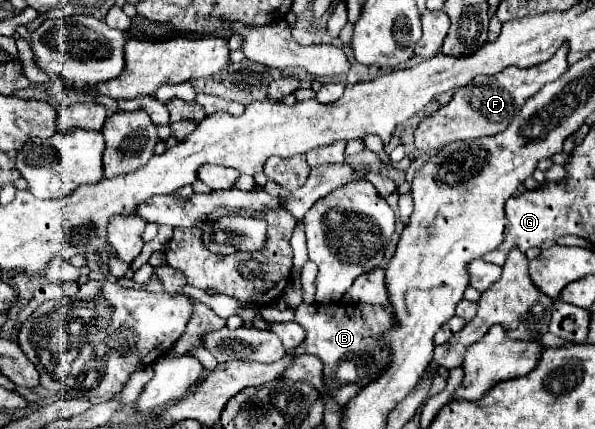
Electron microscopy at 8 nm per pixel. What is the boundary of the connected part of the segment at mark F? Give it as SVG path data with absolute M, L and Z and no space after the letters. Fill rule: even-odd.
M563 45L563 49L559 49L543 65L535 65L529 69L507 67L507 69L499 71L497 75L475 77L475 81L457 89L453 99L445 107L441 107L433 115L421 119L419 127L415 129L417 151L431 153L431 151L437 151L459 139L479 139L485 135L497 135L497 133L505 131L509 127L509 123L513 121L513 117L519 115L519 109L531 95L535 95L545 83L555 81L565 73L565 69L569 67L567 53L569 53L569 49L567 49L567 45Z

